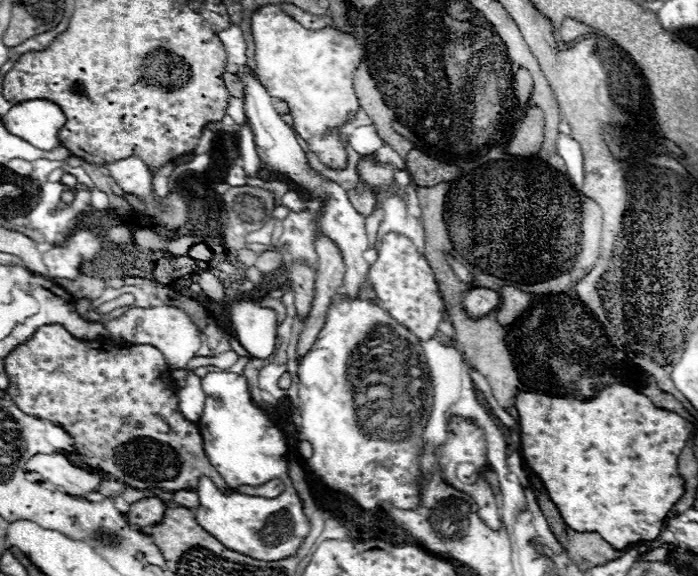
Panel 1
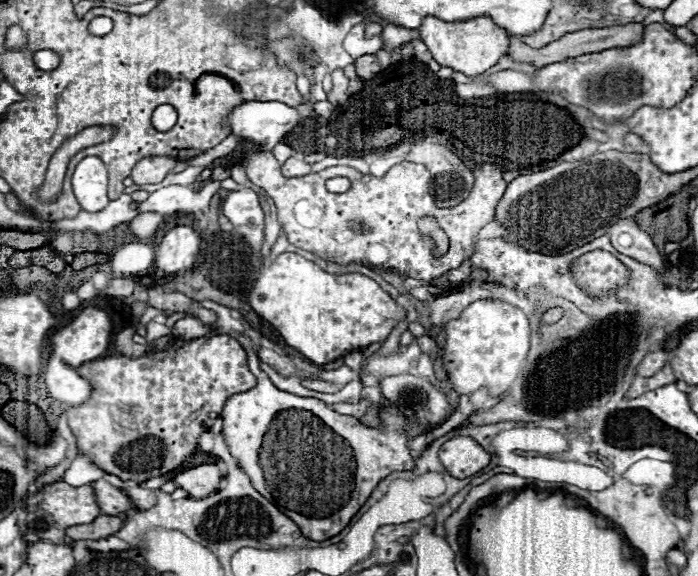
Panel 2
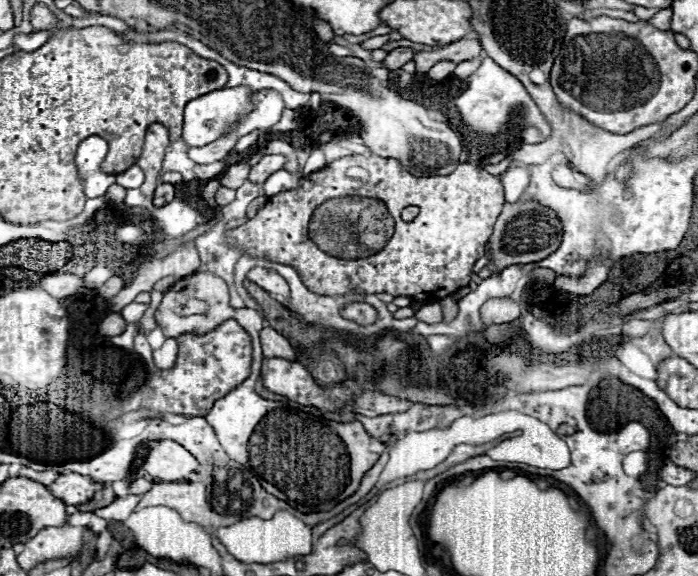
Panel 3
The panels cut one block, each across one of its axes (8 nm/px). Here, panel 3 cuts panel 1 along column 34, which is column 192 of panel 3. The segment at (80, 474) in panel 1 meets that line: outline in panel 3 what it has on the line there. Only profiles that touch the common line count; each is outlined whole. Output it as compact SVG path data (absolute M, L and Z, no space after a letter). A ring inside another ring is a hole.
M156 440L148 442L150 452L142 464L142 470L152 478L164 482L182 482L188 474L200 468L198 460L180 444L172 440Z

